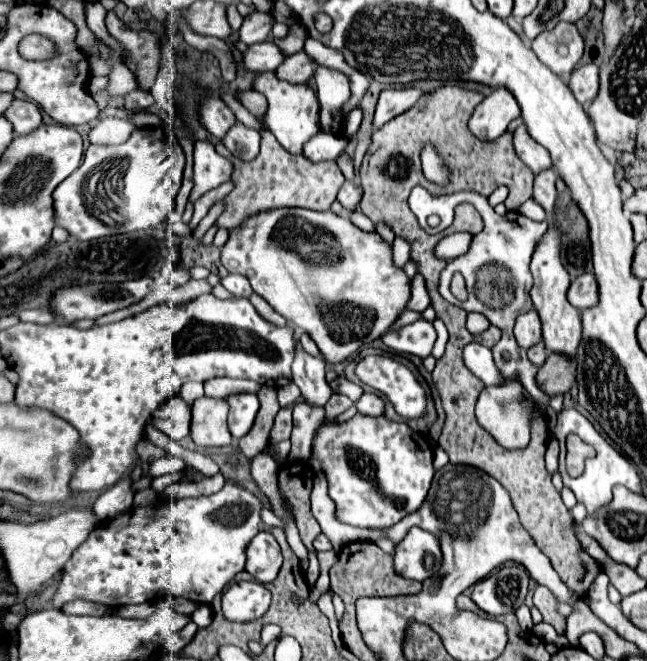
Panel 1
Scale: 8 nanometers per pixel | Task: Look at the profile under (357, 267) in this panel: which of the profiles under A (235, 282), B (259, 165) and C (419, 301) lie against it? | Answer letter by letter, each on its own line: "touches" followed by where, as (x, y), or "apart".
A: touches (245, 277)
B: touches (278, 207)
C: touches (410, 294)

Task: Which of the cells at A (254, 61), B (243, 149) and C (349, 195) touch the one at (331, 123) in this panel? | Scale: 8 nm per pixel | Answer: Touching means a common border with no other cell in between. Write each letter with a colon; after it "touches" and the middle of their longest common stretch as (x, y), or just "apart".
A: apart
B: apart
C: apart

